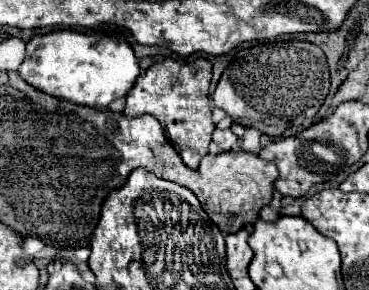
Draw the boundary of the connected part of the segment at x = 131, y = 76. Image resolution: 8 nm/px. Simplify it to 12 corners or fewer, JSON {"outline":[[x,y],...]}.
{"outline":[[74,29],[27,41],[21,77],[107,109],[139,77],[133,47]]}

